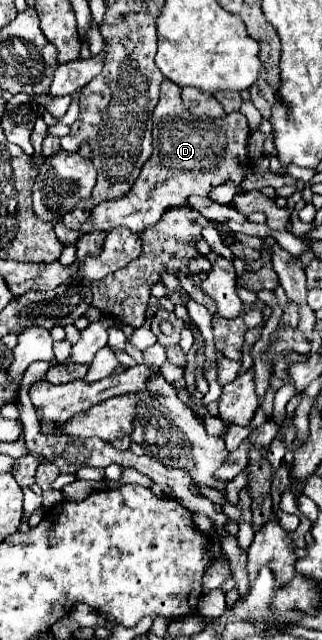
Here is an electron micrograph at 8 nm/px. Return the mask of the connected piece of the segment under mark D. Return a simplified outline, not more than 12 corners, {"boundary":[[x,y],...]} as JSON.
{"boundary":[[164,79],[154,151],[132,189],[94,207],[142,235],[190,195],[242,193],[246,117],[188,113]]}

